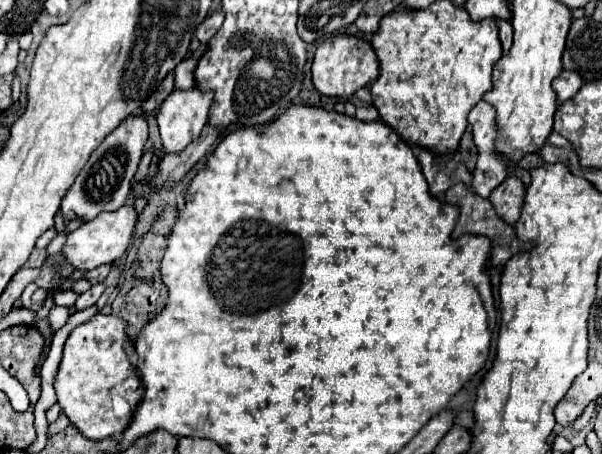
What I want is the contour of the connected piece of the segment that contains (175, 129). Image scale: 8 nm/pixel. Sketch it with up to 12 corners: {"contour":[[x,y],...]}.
{"contour":[[173,90],[157,112],[165,152],[199,138],[213,92]]}

